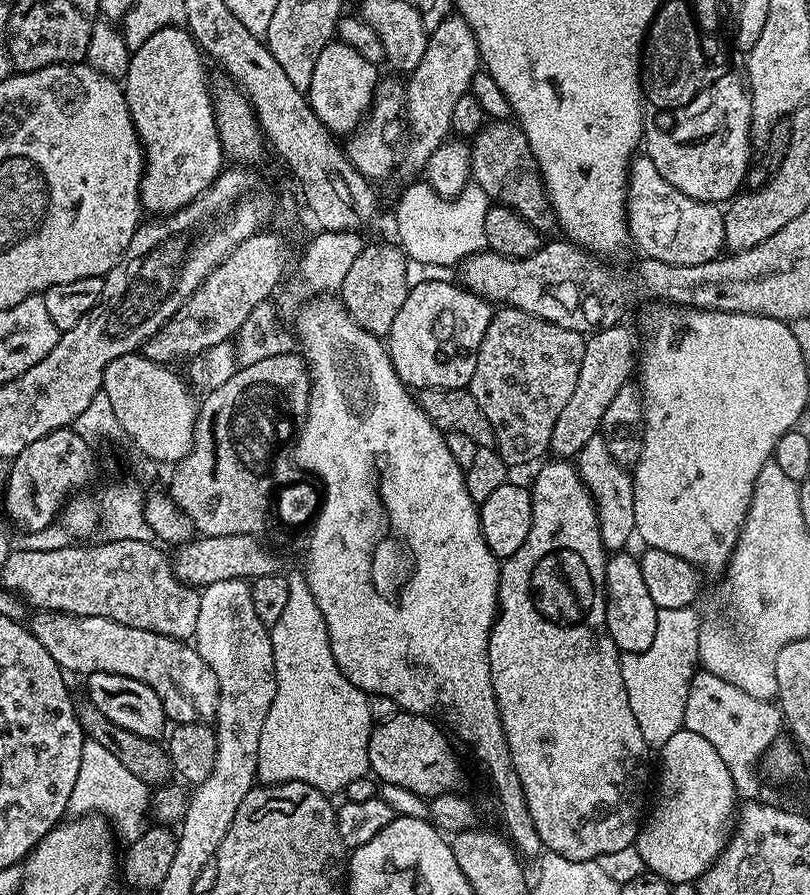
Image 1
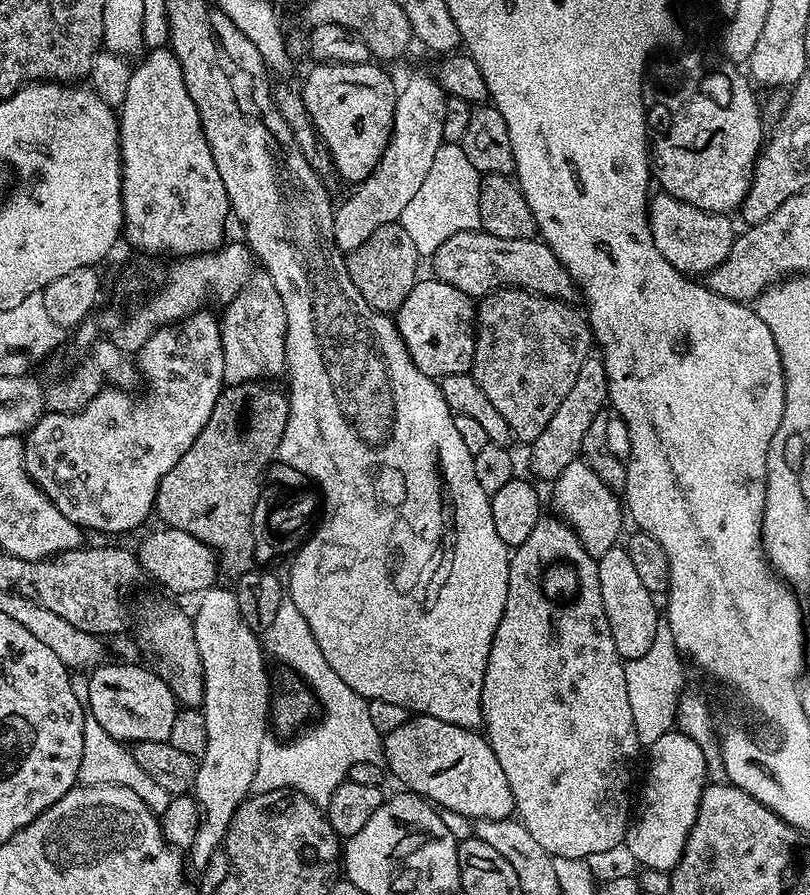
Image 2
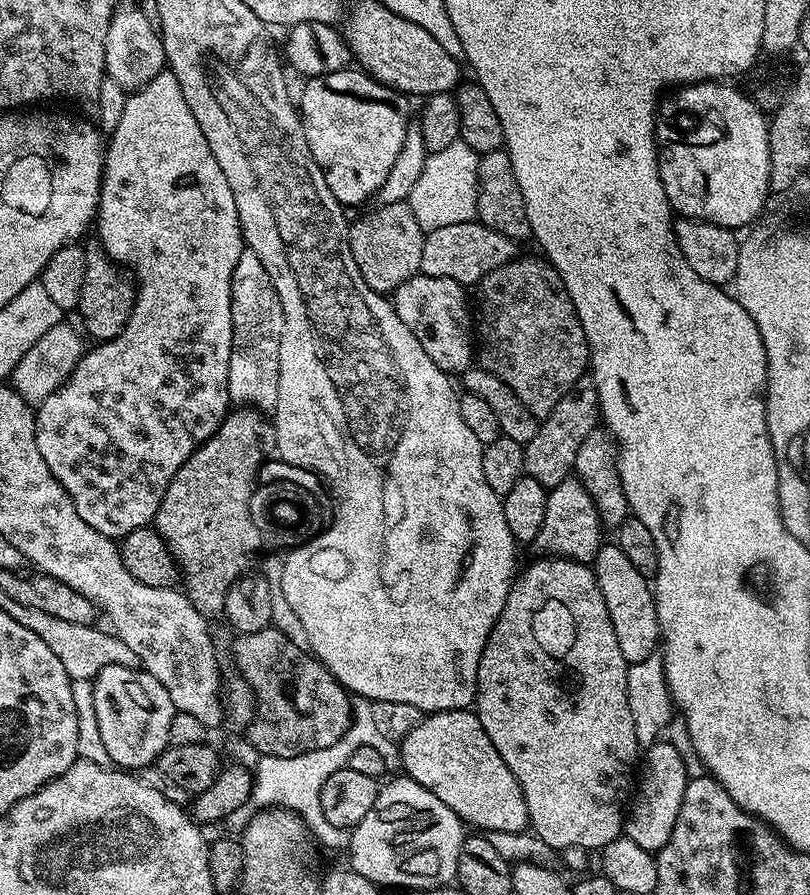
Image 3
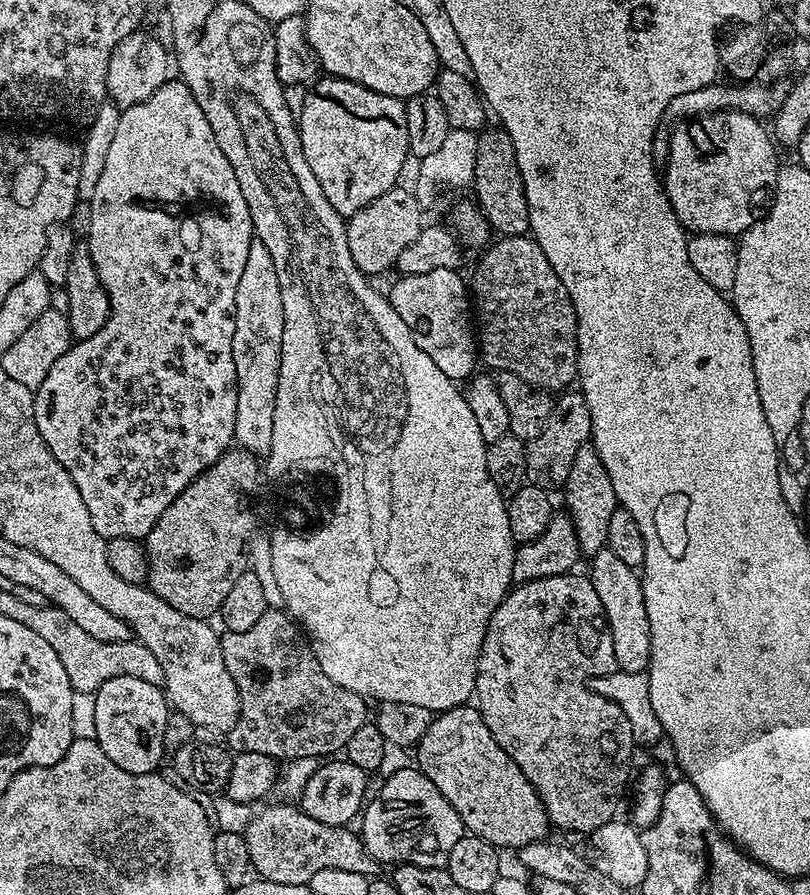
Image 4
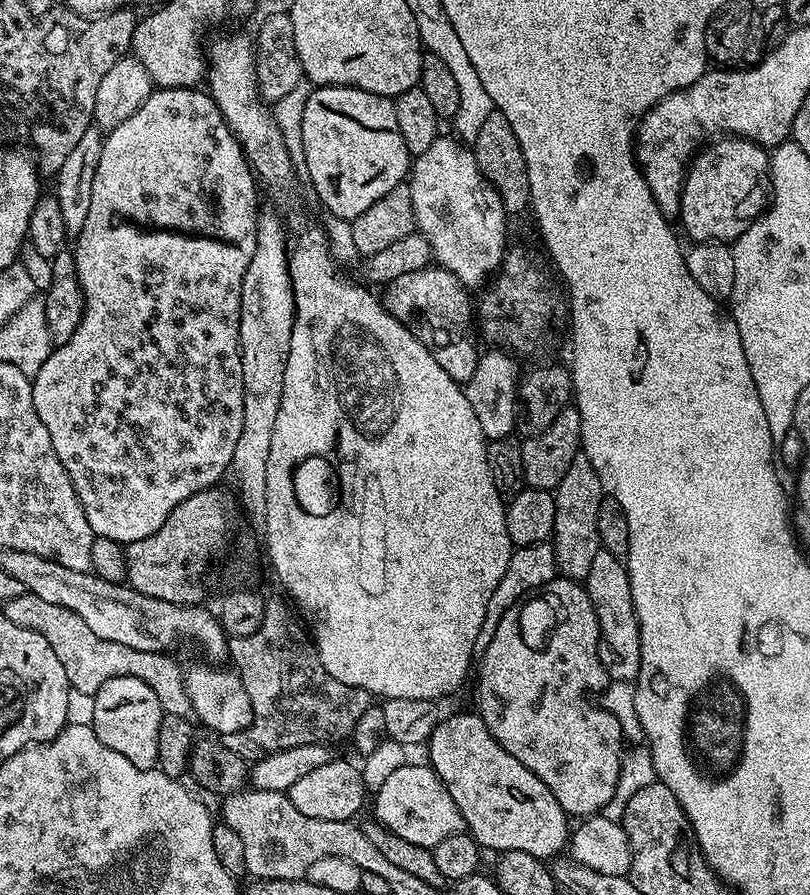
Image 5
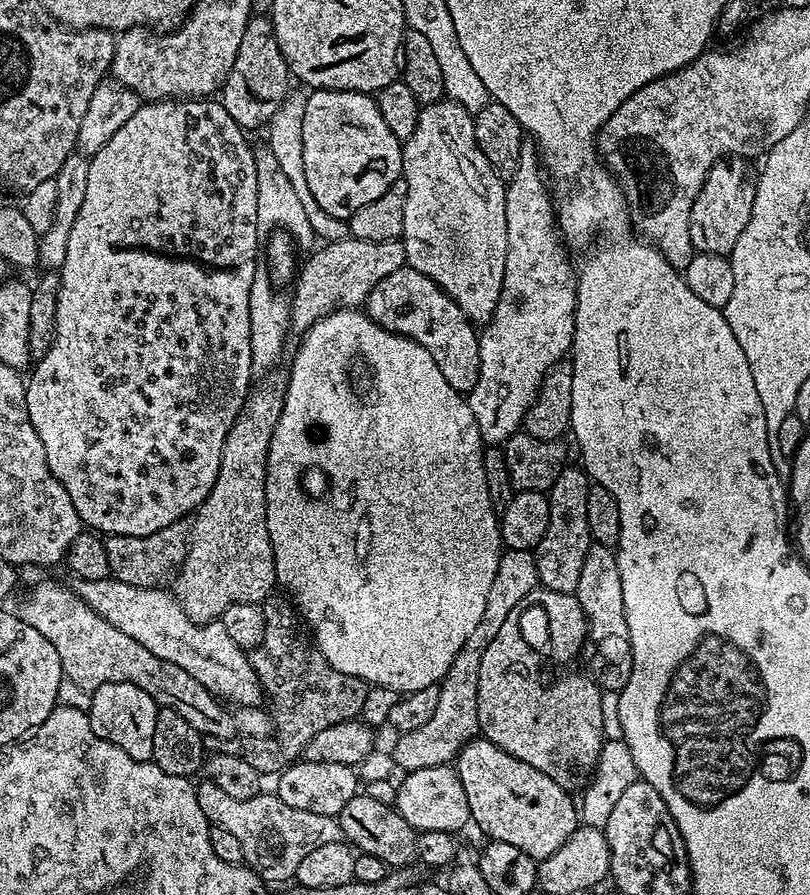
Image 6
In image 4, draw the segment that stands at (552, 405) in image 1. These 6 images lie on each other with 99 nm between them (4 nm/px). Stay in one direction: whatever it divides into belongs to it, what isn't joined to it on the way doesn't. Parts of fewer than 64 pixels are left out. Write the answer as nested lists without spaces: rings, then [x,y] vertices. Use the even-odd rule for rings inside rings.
[[[531,235],[500,236],[495,242],[483,249],[480,261],[470,276],[470,300],[474,305],[474,324],[478,329],[478,356],[497,373],[509,372],[518,374],[537,390],[564,390],[568,384],[577,379],[576,363],[576,315],[570,302],[570,294],[566,294],[566,286],[562,286],[562,278],[554,274],[554,266],[546,262],[546,254],[542,254],[542,246],[533,240]]]

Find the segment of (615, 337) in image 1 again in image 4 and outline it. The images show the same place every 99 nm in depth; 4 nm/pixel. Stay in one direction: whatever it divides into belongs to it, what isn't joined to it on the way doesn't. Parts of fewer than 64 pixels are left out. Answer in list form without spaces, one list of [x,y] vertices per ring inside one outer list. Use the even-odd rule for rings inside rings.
[[[578,390],[561,391],[555,397],[552,413],[542,434],[538,434],[538,438],[527,441],[527,483],[545,490],[563,489],[566,474],[570,474],[570,466],[574,463],[574,454],[578,454],[578,450],[582,450],[582,446],[589,443],[591,438],[590,406],[586,406],[586,398]]]

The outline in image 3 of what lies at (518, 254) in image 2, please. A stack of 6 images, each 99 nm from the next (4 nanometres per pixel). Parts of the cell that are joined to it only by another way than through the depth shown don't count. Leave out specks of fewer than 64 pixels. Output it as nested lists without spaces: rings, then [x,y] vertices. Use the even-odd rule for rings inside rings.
[[[476,220],[458,222],[458,226],[438,226],[438,230],[427,233],[422,246],[420,272],[434,278],[450,278],[465,286],[475,286],[490,270],[498,270],[506,262],[516,259],[517,241],[490,230]]]

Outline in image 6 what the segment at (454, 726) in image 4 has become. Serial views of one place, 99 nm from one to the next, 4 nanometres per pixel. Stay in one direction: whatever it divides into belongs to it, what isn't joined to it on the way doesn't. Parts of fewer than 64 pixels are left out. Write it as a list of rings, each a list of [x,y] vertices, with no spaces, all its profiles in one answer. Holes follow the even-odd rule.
[[[472,740],[460,751],[454,767],[466,790],[466,802],[470,802],[471,823],[477,824],[488,840],[510,842],[539,862],[554,854],[578,825],[578,804],[568,797],[569,789],[558,786],[554,778],[546,778],[542,770],[518,762],[494,742]]]

